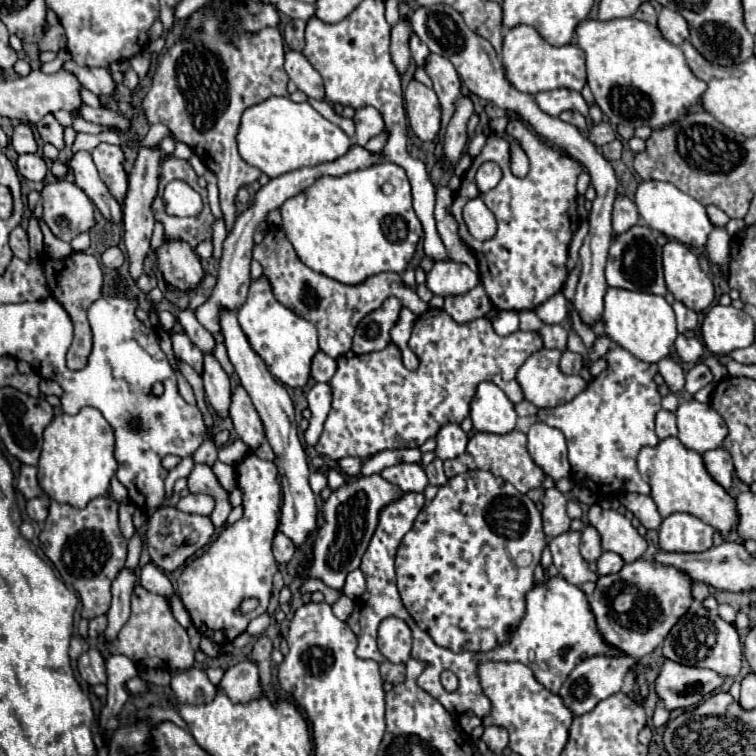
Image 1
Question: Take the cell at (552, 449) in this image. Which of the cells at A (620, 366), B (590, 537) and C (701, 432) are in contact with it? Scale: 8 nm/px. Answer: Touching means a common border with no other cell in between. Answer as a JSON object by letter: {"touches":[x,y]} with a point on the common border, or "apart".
{"A":{"touches":[564,439]},"B":"apart","C":"apart"}

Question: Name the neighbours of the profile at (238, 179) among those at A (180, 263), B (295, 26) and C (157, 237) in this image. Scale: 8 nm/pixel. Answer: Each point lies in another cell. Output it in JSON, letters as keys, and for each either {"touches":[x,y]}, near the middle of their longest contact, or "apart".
{"A":"apart","B":{"touches":[284,42]},"C":"apart"}

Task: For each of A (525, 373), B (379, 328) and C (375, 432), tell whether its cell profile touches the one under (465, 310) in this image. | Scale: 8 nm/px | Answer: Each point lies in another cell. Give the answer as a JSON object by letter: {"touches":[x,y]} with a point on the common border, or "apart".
{"A":"apart","B":"apart","C":{"touches":[459,323]}}

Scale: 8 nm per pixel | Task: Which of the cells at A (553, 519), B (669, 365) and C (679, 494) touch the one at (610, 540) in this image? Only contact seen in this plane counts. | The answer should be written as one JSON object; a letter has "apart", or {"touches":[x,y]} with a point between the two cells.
{"A":"apart","B":"apart","C":"apart"}

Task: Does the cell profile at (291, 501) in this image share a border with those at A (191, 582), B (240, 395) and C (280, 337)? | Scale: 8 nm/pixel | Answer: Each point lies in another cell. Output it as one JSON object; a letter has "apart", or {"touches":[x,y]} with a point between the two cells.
{"A":{"touches":[280,491]},"B":{"touches":[255,410]},"C":{"touches":[257,353]}}

